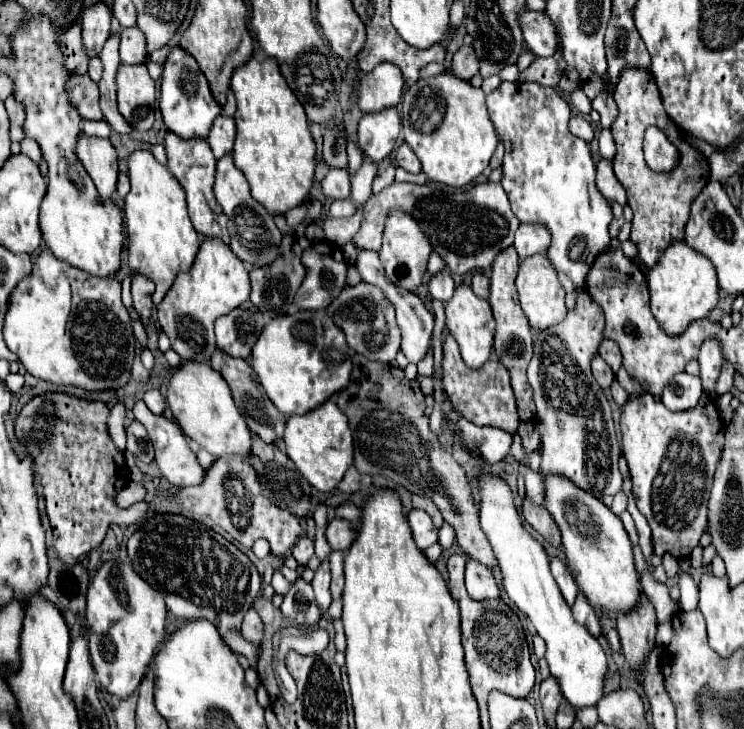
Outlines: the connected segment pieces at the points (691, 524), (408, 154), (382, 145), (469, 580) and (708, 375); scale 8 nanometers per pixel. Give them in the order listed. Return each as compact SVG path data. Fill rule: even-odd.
M646 395L630 397L628 405L622 407L620 417L622 429L622 453L628 461L632 481L634 481L634 497L638 511L648 519L652 529L652 545L656 555L670 553L676 559L688 559L690 551L698 545L704 529L706 529L706 505L710 497L710 485L714 477L714 469L718 465L718 457L722 455L724 441L724 423L720 421L716 403L710 395L704 395L696 409L686 413L674 413L662 405L660 399Z
M402 143L402 145L396 149L396 161L398 161L398 165L400 165L402 169L406 169L406 171L410 171L410 173L420 173L420 171L422 171L418 157L414 155L414 151L412 151L406 143Z
M396 107L378 113L366 113L358 125L358 145L372 161L386 159L396 147L400 135L400 113Z
M468 561L466 565L466 589L478 601L500 597L500 587L492 571L486 569L484 565L478 565L478 561Z
M710 339L700 347L698 363L700 363L700 379L704 385L706 393L714 393L716 381L720 377L720 367L722 367L722 351L718 349L718 341Z

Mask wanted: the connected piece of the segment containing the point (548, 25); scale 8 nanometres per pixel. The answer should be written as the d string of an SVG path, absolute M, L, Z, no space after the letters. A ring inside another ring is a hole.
M526 9L520 15L520 27L522 27L528 49L536 57L552 57L556 53L558 37L556 37L554 23L550 21L546 13Z

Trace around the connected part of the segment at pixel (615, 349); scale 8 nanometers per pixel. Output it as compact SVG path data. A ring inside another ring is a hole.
M604 339L600 345L600 357L614 369L614 373L622 367L622 353L616 341L612 339Z

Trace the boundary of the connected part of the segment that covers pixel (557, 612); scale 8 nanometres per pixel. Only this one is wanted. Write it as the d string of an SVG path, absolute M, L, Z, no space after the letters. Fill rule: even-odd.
M484 473L480 475L480 521L504 575L504 589L508 597L530 619L536 633L546 643L544 657L548 661L550 675L560 685L564 699L576 709L596 707L596 703L604 697L604 677L608 669L604 649L600 647L598 639L590 637L590 633L572 619L570 607L566 601L562 601L562 595L554 585L544 547L532 539L520 523L510 487L502 479Z

